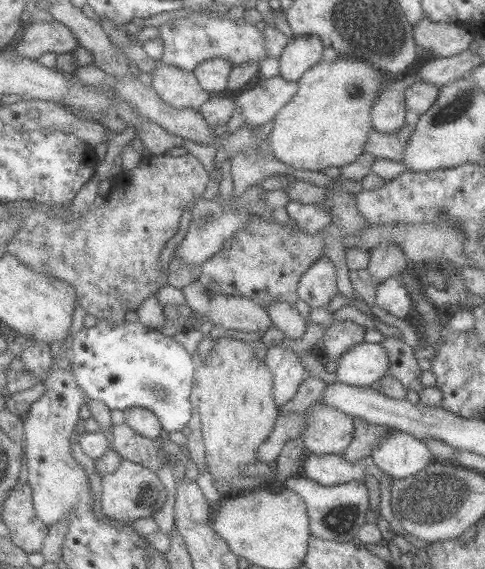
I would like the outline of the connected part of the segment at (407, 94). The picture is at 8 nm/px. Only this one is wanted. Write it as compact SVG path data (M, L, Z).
M423 81L413 83L404 92L405 123L415 124L422 113L427 112L438 95L438 87Z

